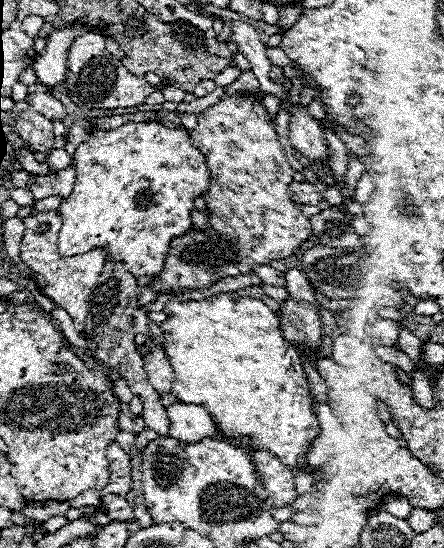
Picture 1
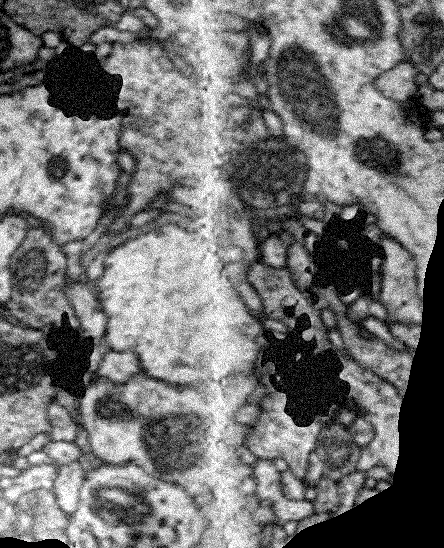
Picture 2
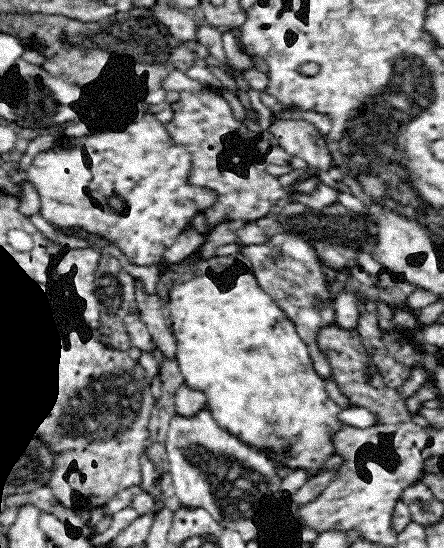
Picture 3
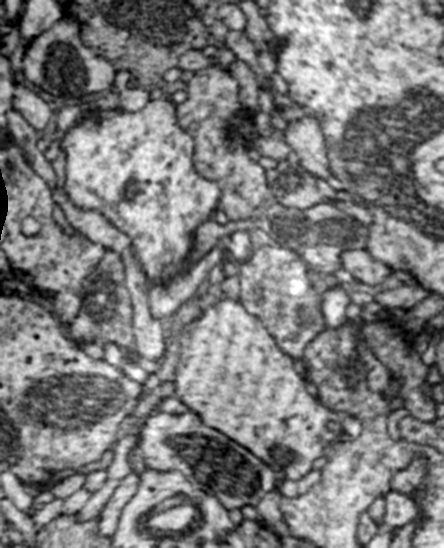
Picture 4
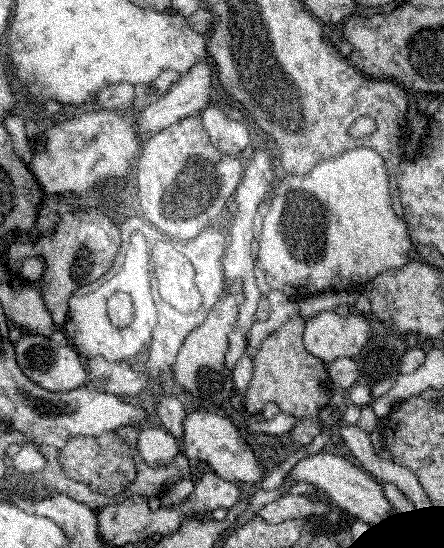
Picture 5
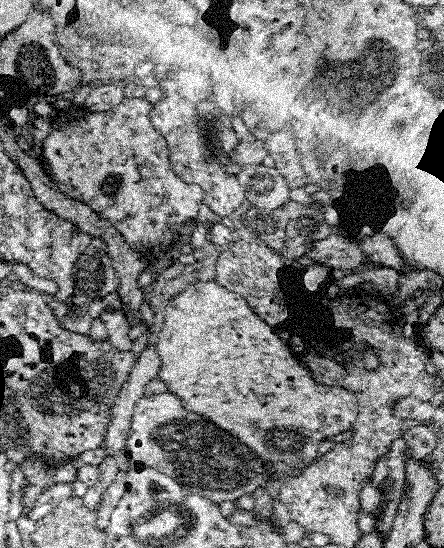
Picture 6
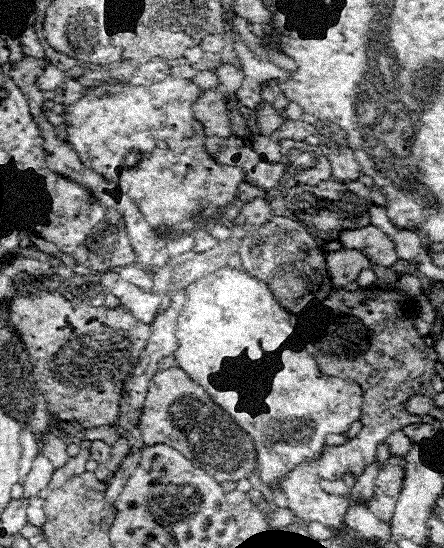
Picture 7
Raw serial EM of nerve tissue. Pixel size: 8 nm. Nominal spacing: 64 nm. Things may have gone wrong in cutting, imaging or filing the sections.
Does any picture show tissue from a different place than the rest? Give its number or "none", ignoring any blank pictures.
5

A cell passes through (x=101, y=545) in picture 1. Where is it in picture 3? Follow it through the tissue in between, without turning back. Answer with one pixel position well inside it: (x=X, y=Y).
(x=156, y=543)

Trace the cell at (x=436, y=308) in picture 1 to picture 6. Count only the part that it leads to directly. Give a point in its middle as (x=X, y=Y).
(x=385, y=280)

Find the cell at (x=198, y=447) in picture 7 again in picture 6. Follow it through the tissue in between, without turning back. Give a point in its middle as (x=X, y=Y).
(x=164, y=436)

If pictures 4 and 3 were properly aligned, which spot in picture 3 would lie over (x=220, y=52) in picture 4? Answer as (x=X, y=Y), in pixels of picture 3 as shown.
(x=207, y=75)

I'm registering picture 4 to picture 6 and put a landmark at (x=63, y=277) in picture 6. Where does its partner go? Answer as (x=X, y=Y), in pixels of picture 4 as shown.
(x=72, y=287)

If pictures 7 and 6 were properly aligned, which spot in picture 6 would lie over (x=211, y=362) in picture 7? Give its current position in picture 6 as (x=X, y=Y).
(x=198, y=379)

